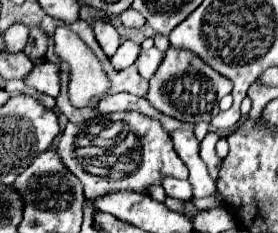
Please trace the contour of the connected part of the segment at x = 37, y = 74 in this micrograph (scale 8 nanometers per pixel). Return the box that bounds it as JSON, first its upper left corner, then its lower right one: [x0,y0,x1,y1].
[24,63,60,97]

